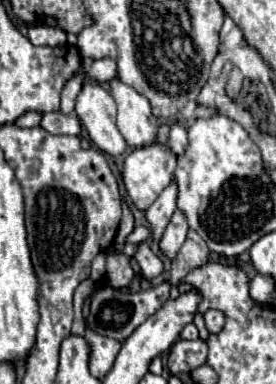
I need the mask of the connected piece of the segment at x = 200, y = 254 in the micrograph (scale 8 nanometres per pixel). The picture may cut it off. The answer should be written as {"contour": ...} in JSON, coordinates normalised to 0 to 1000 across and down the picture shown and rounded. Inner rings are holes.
{"contour":[[[685,602],[656,654],[641,659],[641,669],[627,674],[627,690],[620,690],[620,711],[612,711],[620,747],[656,742],[656,727],[685,706],[750,690],[750,680],[757,680],[757,648],[743,643],[743,628],[707,602]]]}

